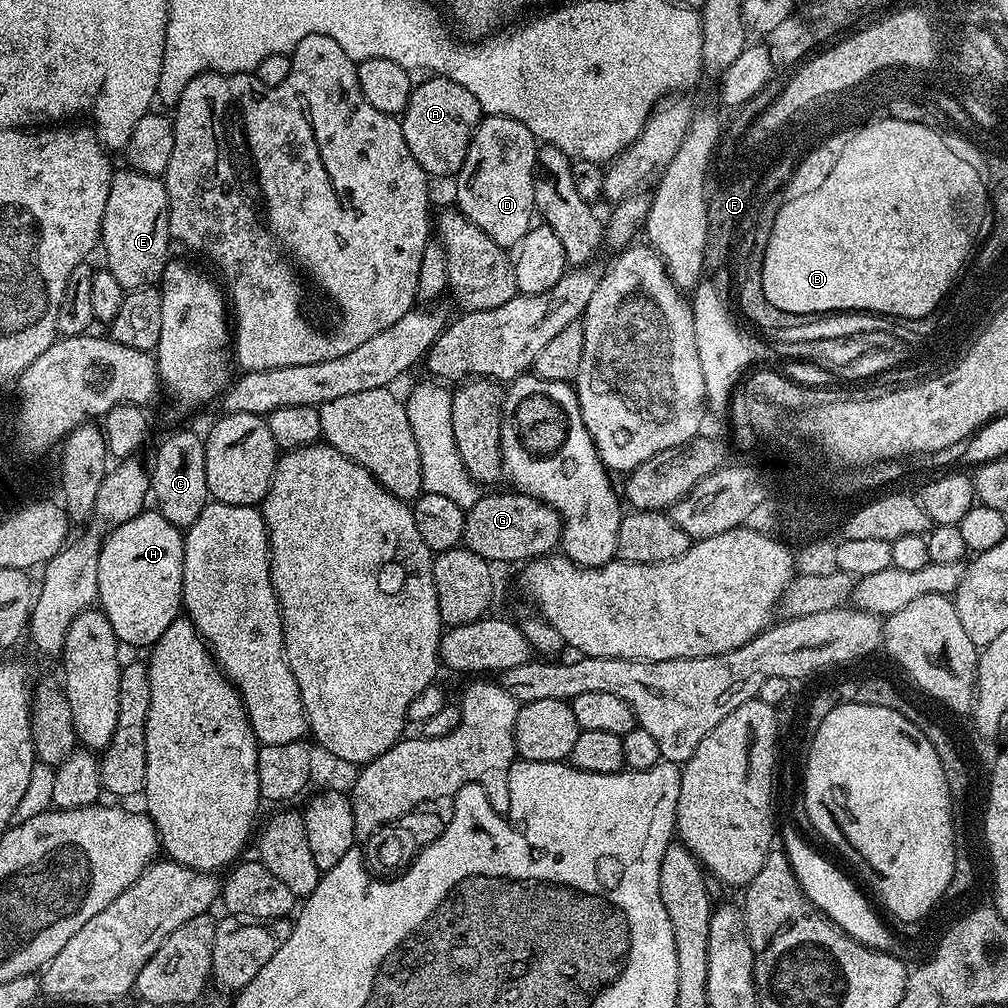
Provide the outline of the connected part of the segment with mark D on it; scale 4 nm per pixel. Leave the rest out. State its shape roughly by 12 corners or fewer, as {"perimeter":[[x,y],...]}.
{"perimeter":[[485,115],[455,207],[512,250],[534,226],[538,141]]}

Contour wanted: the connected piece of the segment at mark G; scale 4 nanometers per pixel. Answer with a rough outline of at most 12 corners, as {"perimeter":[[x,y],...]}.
{"perimeter":[[485,493],[465,511],[463,545],[492,564],[549,555],[552,507]]}

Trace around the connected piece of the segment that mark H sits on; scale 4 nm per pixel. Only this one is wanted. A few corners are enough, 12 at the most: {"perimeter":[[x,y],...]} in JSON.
{"perimeter":[[139,512],[100,546],[98,608],[151,649],[182,612],[184,532]]}

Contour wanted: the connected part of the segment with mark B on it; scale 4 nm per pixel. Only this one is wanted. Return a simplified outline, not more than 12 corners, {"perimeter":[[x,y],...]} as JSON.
{"perimeter":[[934,133],[854,134],[783,201],[778,310],[937,311],[990,188]]}

